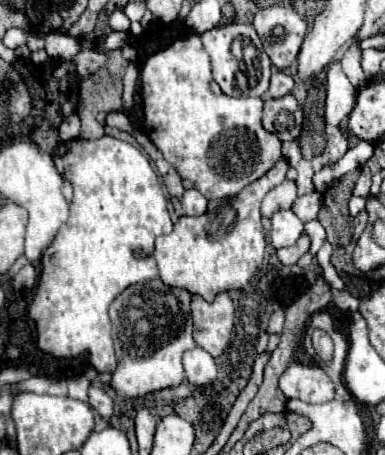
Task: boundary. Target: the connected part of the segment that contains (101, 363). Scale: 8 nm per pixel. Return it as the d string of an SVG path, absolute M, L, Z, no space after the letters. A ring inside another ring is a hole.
M110 135L94 141L74 139L60 143L52 157L58 171L72 183L74 197L70 203L70 219L60 227L52 245L42 255L40 283L28 313L38 325L38 347L42 351L62 359L84 355L90 367L98 373L112 373L116 367L116 357L110 337L108 307L126 287L158 277L158 267L152 259L154 239L172 231L166 197L148 157L134 145L118 141ZM136 249L142 249L146 255L138 259L138 255L134 255Z

